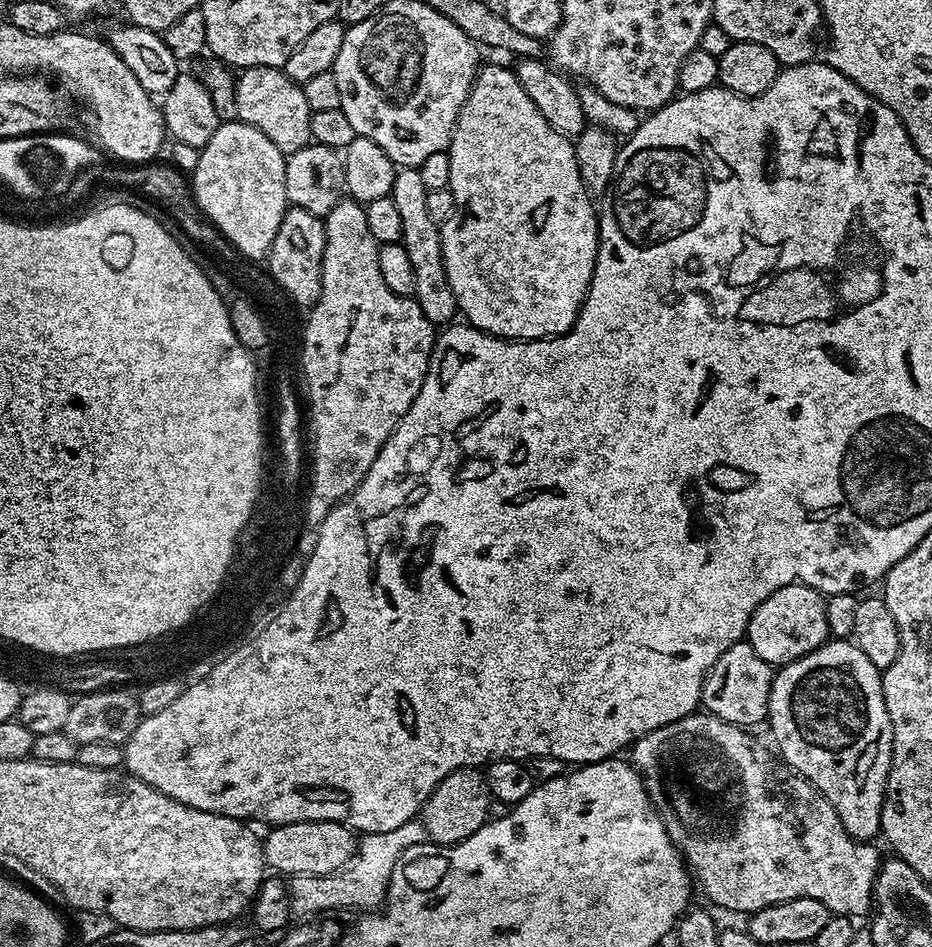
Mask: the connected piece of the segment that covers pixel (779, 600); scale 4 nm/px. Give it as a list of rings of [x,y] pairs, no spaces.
[[[798,583],[782,586],[754,610],[748,623],[746,642],[754,646],[758,656],[767,664],[783,666],[794,662],[828,643],[827,606],[825,593],[816,588]]]

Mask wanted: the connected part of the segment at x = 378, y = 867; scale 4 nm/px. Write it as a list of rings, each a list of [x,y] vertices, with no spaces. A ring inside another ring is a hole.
[[[419,819],[411,820],[410,822],[406,822],[402,826],[398,826],[398,830],[386,830],[385,832],[370,832],[364,835],[361,835],[358,840],[358,847],[356,849],[356,853],[354,854],[354,858],[350,863],[343,868],[342,870],[338,870],[334,874],[326,874],[325,876],[293,876],[291,877],[290,883],[288,884],[288,894],[292,897],[292,911],[293,913],[299,914],[301,912],[301,917],[308,918],[313,914],[332,914],[335,908],[364,908],[360,910],[376,910],[383,905],[384,897],[388,895],[388,883],[390,882],[390,878],[392,877],[392,871],[394,870],[394,862],[398,862],[398,858],[402,854],[402,850],[410,850],[410,846],[418,846],[419,844],[425,843],[426,837],[424,834],[424,826],[420,823]]]

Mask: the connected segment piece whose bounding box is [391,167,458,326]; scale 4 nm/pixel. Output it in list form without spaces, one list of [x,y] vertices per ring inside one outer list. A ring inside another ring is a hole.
[[[397,167],[391,198],[402,217],[402,238],[406,254],[414,269],[414,299],[422,306],[422,314],[430,318],[433,326],[448,326],[457,319],[458,309],[454,290],[450,290],[450,278],[446,278],[446,266],[442,258],[440,224],[428,209],[428,184],[420,168]]]

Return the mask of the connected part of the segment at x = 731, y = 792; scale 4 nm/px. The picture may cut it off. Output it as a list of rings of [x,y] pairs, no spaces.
[[[697,710],[691,716],[678,718],[678,722],[670,722],[658,730],[646,734],[630,748],[630,753],[632,752],[630,763],[644,780],[644,788],[652,797],[652,803],[656,805],[657,812],[663,816],[670,838],[676,843],[676,847],[680,849],[689,869],[694,873],[694,880],[698,888],[698,883],[700,883],[701,890],[718,907],[728,907],[732,912],[744,912],[743,914],[757,912],[766,906],[790,902],[794,898],[818,898],[818,902],[822,902],[822,906],[826,906],[837,916],[859,918],[859,916],[865,915],[864,917],[867,917],[874,904],[876,875],[880,872],[882,863],[882,855],[880,856],[879,850],[875,848],[877,845],[850,838],[850,834],[846,834],[846,826],[842,826],[834,806],[830,806],[830,802],[824,795],[817,792],[809,780],[804,779],[787,764],[781,762],[771,747],[768,749],[766,745],[759,744],[748,732],[751,731],[747,727],[722,722],[722,718],[704,710]]]

